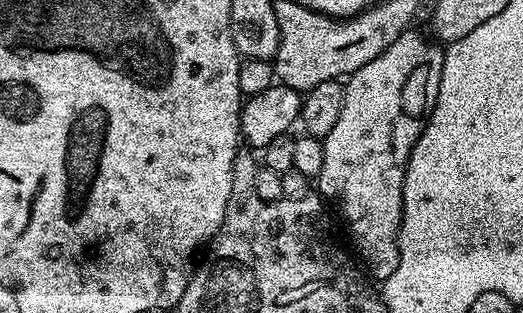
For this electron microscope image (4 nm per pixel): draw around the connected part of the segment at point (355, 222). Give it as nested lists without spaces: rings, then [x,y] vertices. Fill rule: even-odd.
[[[416,30],[402,33],[394,46],[382,50],[374,62],[366,62],[366,66],[347,77],[343,85],[341,114],[338,115],[334,128],[323,139],[324,161],[318,177],[319,195],[325,201],[333,200],[336,203],[336,208],[340,211],[341,218],[348,223],[348,232],[356,243],[355,255],[362,261],[367,275],[376,282],[388,280],[390,274],[398,270],[406,166],[418,138],[424,132],[425,123],[432,114],[442,78],[444,48],[435,39],[425,36],[419,36]]]

